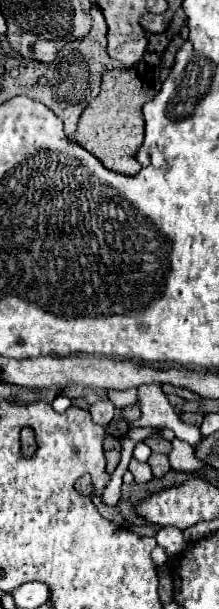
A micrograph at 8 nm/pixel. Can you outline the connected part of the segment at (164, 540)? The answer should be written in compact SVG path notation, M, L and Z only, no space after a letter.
M162 526L154 538L156 538L158 546L162 546L166 550L166 554L170 554L170 556L176 556L186 548L182 530L176 526Z

